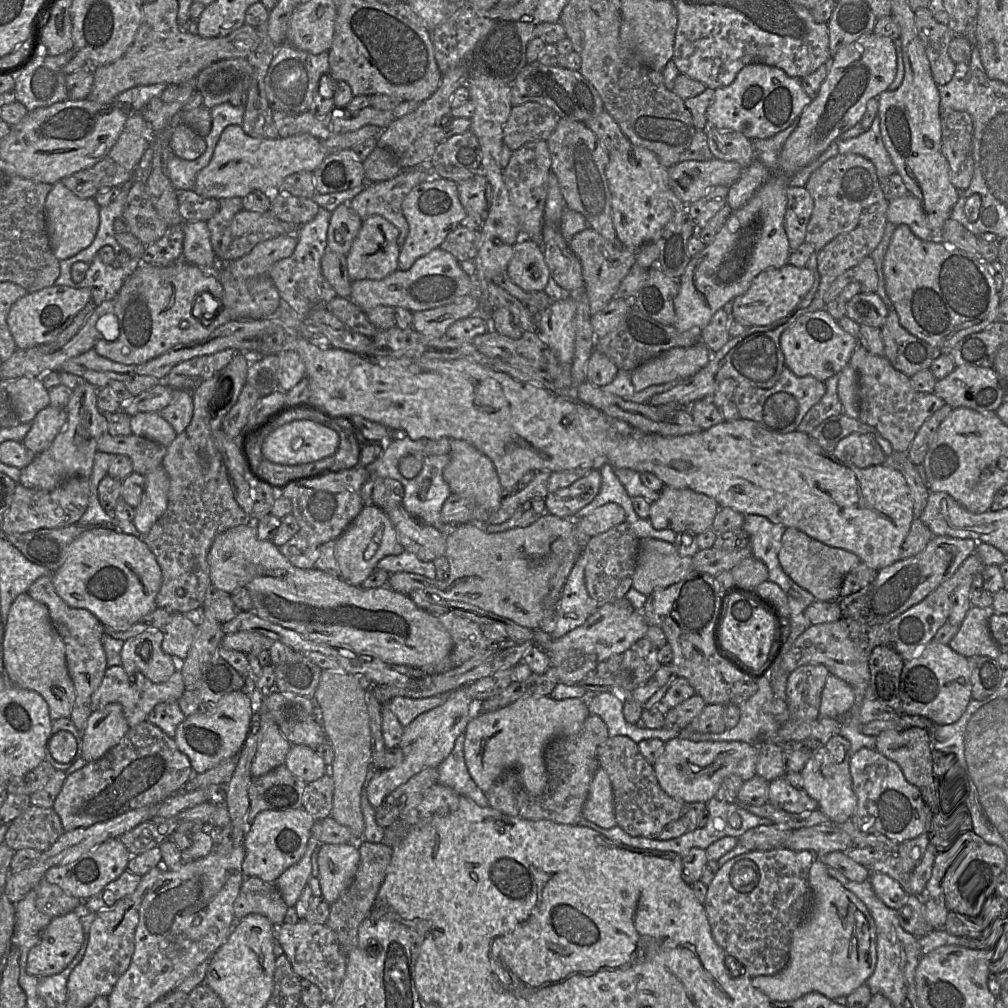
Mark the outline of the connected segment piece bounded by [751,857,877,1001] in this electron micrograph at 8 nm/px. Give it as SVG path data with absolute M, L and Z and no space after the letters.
M817 857L811 865L808 882L812 894L811 905L803 921L793 931L787 965L774 975L751 979L753 987L773 1000L795 1000L809 992L821 993L832 1000L847 997L868 980L876 967L876 925L865 904L831 877L826 865Z

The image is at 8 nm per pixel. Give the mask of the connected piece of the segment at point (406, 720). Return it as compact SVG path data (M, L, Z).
M443 693L419 699L397 696L389 701L389 705L401 725L406 727L422 713L442 705L446 701L448 694L449 693Z

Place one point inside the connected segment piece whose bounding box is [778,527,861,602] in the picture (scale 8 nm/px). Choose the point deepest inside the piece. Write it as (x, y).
(820, 569)

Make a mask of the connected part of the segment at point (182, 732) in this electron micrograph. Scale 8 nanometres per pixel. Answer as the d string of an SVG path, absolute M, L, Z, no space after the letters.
M234 691L219 700L208 712L185 718L177 727L174 740L190 760L194 773L203 773L226 759L237 756L250 731L255 715L255 702L244 691Z

